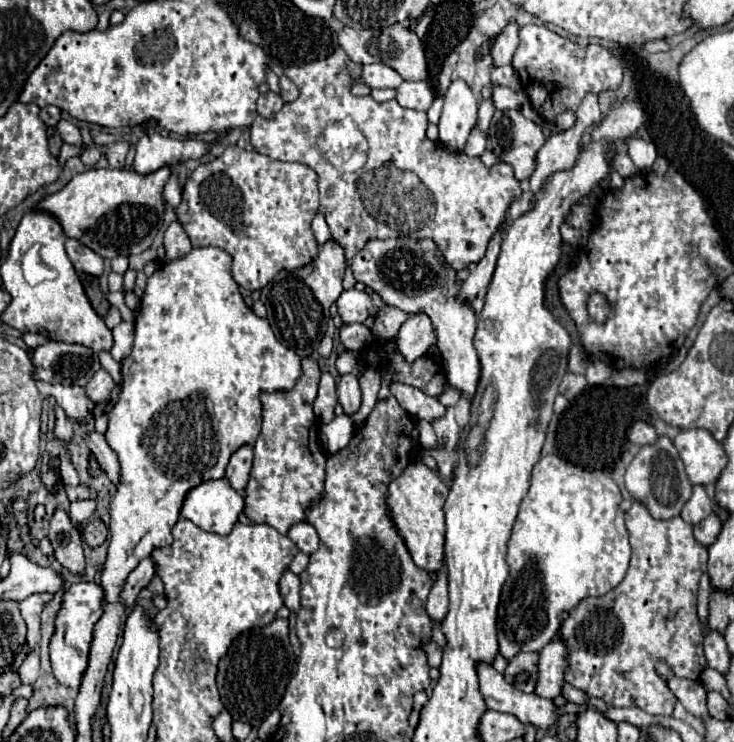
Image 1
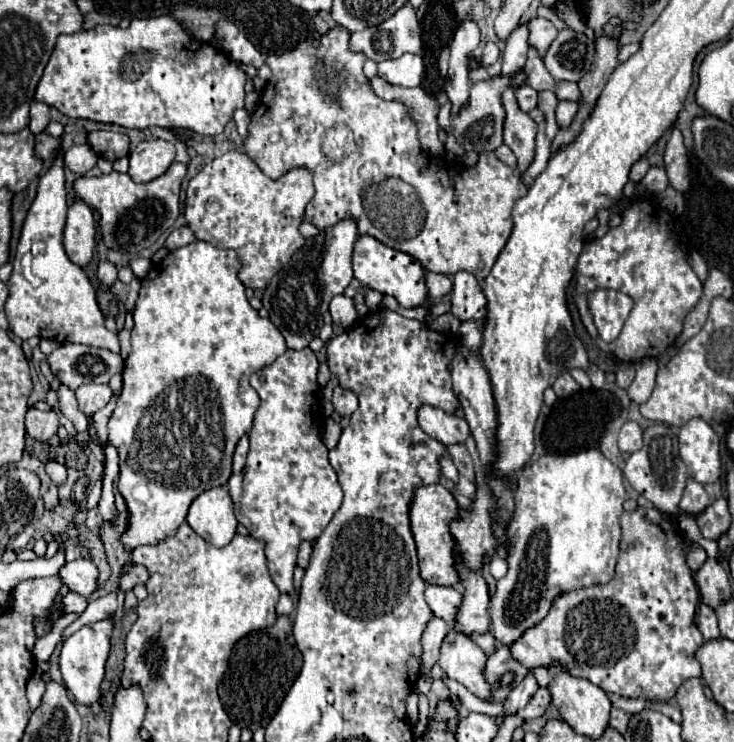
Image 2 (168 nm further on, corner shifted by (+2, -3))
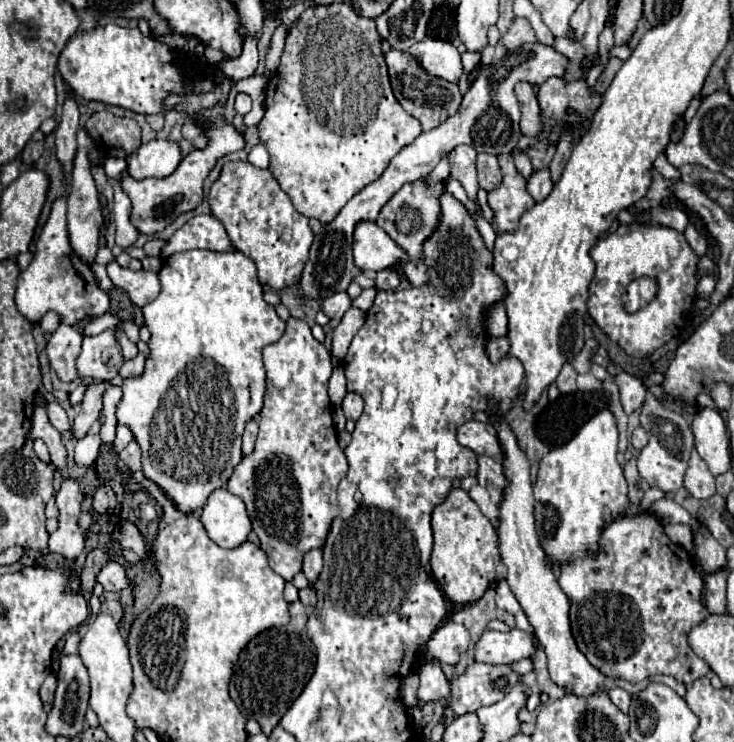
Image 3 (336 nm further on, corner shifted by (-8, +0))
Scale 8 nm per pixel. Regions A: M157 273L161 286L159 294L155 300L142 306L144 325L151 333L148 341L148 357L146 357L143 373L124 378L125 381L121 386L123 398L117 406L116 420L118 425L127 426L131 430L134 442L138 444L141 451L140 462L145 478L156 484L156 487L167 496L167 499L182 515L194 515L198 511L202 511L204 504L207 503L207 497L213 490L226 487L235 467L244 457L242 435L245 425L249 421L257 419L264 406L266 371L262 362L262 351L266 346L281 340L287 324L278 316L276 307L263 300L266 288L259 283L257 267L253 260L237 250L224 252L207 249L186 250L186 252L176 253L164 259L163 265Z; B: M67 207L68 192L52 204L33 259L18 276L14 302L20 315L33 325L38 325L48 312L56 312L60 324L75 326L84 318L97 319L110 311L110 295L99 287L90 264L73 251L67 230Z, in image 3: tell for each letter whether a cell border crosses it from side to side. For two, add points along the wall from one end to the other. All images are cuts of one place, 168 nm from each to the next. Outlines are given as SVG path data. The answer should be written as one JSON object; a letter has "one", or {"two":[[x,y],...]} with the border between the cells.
{"A":"one","B":"one"}

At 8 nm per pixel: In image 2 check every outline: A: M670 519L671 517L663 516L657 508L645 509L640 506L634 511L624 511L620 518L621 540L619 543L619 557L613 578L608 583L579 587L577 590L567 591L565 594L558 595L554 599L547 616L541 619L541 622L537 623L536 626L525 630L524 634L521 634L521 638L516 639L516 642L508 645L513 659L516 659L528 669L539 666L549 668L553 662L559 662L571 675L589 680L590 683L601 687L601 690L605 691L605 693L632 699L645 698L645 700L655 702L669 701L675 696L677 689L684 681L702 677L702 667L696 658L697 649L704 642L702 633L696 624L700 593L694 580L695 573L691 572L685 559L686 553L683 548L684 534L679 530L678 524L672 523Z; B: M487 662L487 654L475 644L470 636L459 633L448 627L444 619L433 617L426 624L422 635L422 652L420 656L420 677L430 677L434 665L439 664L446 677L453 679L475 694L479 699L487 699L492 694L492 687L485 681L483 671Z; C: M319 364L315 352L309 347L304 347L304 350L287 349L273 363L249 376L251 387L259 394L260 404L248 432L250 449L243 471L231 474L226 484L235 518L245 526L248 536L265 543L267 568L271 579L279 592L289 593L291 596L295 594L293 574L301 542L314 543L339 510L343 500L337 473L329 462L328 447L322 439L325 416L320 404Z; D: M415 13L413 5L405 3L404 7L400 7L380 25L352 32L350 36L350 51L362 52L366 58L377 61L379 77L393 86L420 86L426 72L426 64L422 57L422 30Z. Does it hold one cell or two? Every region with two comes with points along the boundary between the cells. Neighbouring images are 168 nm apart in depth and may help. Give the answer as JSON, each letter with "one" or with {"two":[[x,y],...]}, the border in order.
{"A":"one","B":{"two":[[450,628],[440,643],[438,663]]},"C":"one","D":{"two":[[421,54],[403,53],[394,58],[387,58],[378,62]]}}

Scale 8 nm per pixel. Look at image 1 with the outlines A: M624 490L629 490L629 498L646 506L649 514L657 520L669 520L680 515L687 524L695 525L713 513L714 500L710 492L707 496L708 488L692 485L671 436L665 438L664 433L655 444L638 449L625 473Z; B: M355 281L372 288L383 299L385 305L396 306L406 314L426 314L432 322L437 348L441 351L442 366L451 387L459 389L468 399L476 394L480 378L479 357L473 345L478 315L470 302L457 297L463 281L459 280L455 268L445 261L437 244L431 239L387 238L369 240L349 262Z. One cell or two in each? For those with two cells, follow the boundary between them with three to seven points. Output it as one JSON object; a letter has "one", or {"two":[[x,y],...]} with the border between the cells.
{"A":{"two":[[692,485],[690,498],[682,506],[680,514]]},"B":"one"}

